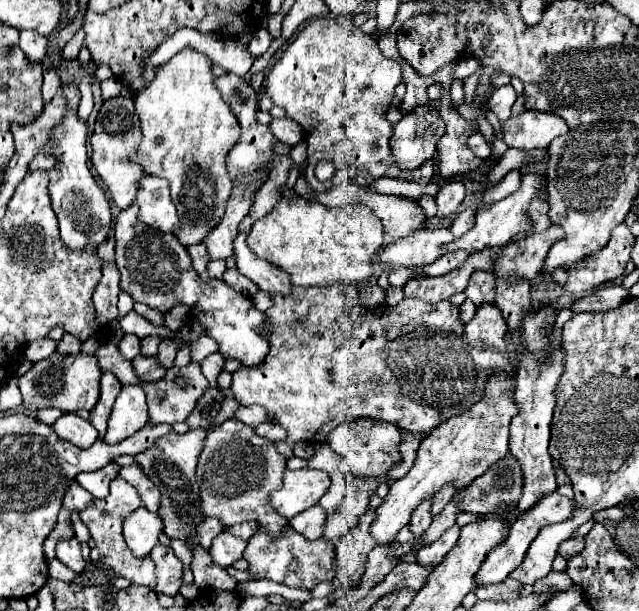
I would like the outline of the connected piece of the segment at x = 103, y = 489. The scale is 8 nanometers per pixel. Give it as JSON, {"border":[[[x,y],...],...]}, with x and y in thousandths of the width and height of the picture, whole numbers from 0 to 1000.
{"border":[[[172,756],[169,763],[150,769],[150,773],[128,773],[119,779],[119,789],[138,802],[147,815],[166,815],[172,809],[172,786],[185,779],[188,763],[182,756]]]}

